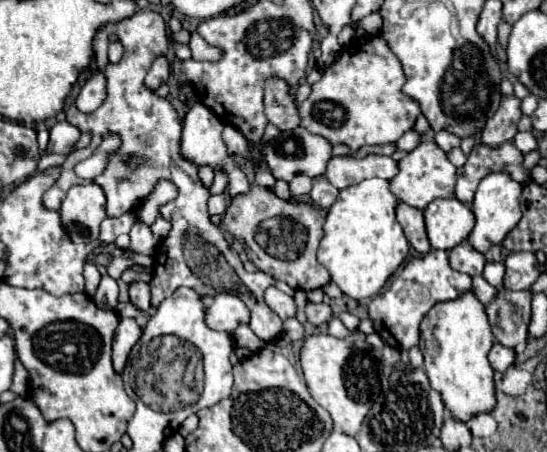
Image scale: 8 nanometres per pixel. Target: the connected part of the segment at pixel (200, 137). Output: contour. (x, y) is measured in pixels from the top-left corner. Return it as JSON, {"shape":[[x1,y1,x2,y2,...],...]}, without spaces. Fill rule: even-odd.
{"shape":[[197,101,195,105,191,105,191,109,187,111,185,119,183,119,183,137,181,137,181,153,185,159,197,163,197,165,211,165,213,169,223,169,229,177,229,195,235,197,239,193,249,193,249,181,245,177,245,173,233,165,233,159,227,155,227,147,221,139,221,131,223,131,223,123,217,119,217,115,201,105,201,101]]}

